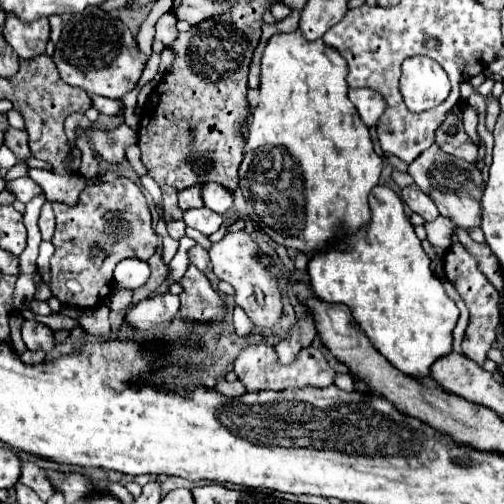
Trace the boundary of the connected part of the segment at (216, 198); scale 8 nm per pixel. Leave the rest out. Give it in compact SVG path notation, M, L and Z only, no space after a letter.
M206 182L202 184L202 202L206 208L218 214L226 214L234 206L234 196L228 190L224 190L224 186L216 182Z

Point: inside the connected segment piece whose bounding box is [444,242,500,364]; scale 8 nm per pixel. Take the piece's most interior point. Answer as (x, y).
(461, 268)

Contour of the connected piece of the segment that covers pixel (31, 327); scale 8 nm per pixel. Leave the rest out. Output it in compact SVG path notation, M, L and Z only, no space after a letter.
M24 320L22 340L30 350L40 350L42 348L42 350L50 352L54 336L52 336L52 330L46 328L44 324L38 324L36 320Z

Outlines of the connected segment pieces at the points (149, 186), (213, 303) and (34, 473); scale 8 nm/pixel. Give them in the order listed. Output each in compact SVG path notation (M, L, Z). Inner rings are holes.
M148 175L141 176L139 180L143 189L145 189L145 191L147 191L152 197L157 214L159 217L162 217L164 213L162 206L162 193L158 184Z
M188 266L180 280L184 292L180 294L180 312L190 320L216 320L224 318L224 302L220 294L210 286L208 278L194 266Z
M32 460L22 462L20 482L26 484L28 488L32 488L42 500L48 500L52 496L52 488L50 488L52 484L50 484L50 480L46 478L46 474L42 474L42 470Z

